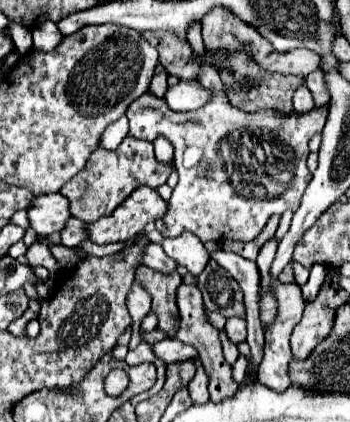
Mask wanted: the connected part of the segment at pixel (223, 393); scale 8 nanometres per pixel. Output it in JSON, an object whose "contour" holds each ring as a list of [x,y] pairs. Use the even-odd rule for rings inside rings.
{"contour":[[[181,284],[176,292],[176,302],[179,309],[179,329],[174,339],[179,339],[181,343],[193,345],[199,351],[199,359],[203,361],[203,367],[209,375],[209,393],[211,401],[223,401],[229,397],[233,391],[237,391],[237,383],[231,379],[231,365],[225,363],[223,353],[221,353],[221,341],[219,341],[219,331],[207,323],[207,315],[203,311],[203,301],[201,301],[201,291],[193,285]]]}

